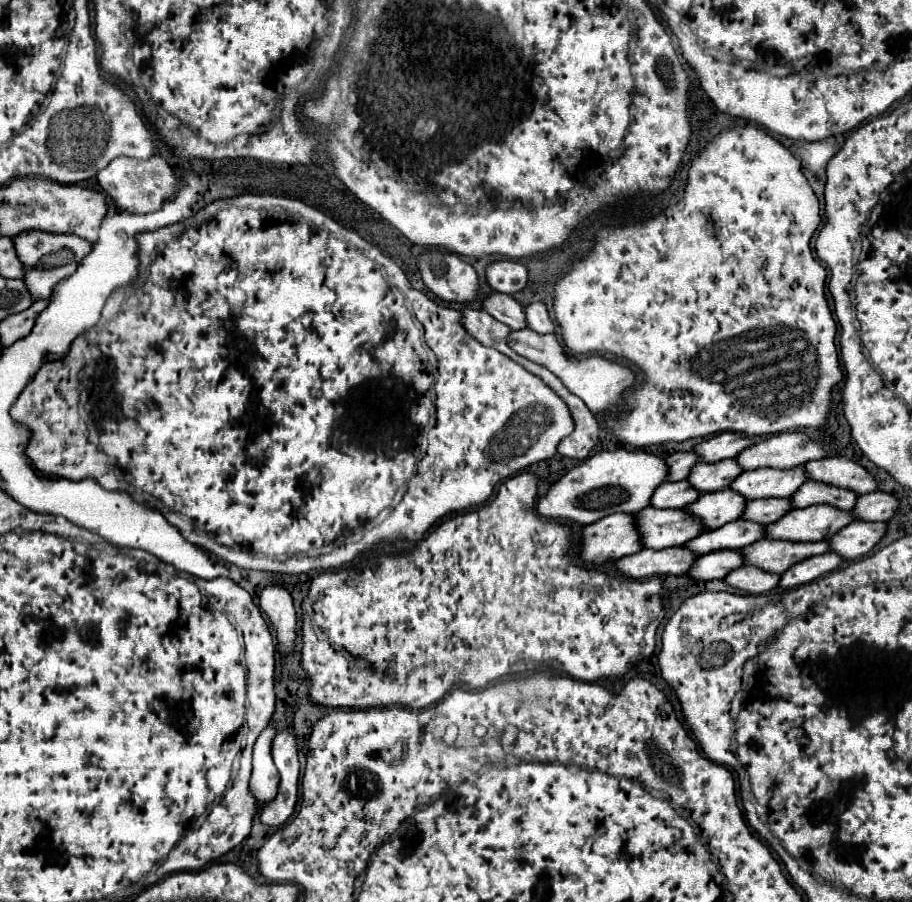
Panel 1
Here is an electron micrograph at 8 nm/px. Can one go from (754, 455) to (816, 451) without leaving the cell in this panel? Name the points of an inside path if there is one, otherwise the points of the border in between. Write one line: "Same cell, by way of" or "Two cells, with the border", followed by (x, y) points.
Same cell, by way of (799, 457)

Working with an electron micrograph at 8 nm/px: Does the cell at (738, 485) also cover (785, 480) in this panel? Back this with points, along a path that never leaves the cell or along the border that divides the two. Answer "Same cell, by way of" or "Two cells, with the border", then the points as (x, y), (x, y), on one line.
Same cell, by way of (744, 488), (776, 490)

